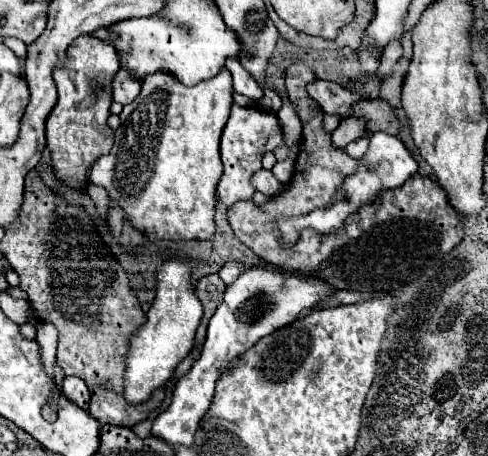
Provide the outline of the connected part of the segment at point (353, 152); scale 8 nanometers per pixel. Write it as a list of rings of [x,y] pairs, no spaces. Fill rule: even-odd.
[[[359,138],[359,140],[353,140],[351,144],[347,144],[345,150],[349,150],[349,156],[355,156],[355,158],[361,158],[369,148],[369,138]]]

